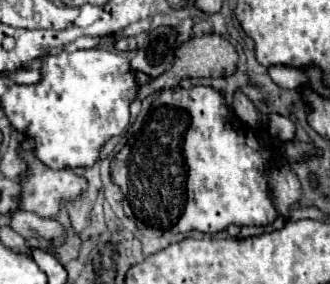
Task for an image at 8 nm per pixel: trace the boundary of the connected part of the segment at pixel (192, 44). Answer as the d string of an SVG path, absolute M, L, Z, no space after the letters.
M213 33L213 35L203 35L203 37L193 37L191 41L183 43L177 53L175 53L175 63L171 67L171 71L165 71L165 75L159 75L157 79L153 79L149 85L139 87L139 99L145 99L147 95L151 95L153 91L161 91L161 89L169 89L171 81L175 79L177 83L183 79L195 79L195 77L225 77L225 75L233 75L237 67L237 51L235 47L223 39L221 35Z

